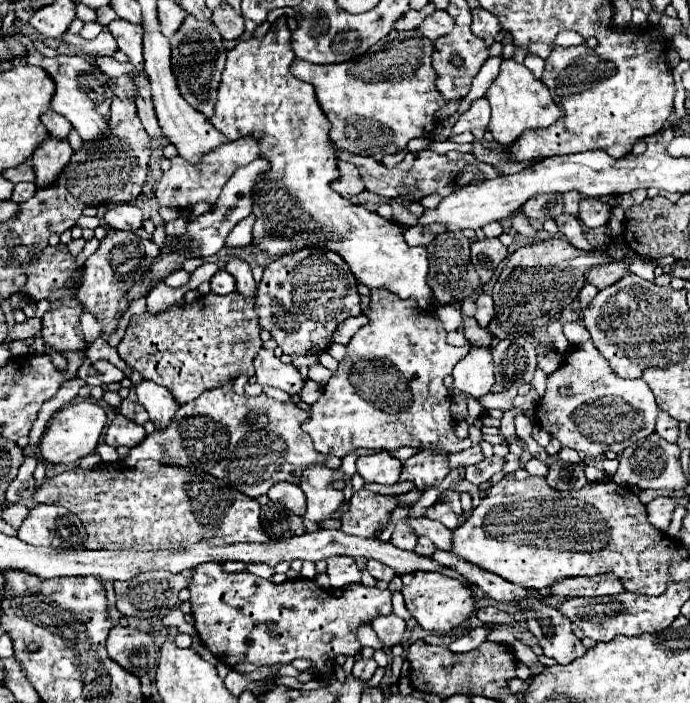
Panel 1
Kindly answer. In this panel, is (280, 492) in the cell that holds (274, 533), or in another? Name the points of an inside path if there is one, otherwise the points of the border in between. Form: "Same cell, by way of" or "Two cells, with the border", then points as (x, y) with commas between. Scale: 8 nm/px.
Two cells, with the border (271, 502), (284, 505), (285, 507), (287, 507), (288, 510), (294, 511), (297, 515), (303, 516)

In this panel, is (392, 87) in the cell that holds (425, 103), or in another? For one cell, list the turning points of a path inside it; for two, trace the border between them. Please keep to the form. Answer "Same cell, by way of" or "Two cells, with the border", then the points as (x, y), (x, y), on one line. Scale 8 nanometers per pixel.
Same cell, by way of (409, 94)

